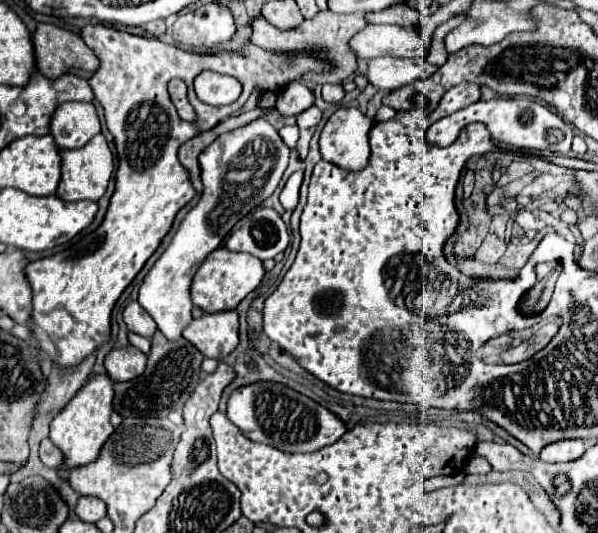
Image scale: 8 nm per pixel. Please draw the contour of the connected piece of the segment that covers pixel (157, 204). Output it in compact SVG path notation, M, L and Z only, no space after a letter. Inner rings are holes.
M101 24L85 26L81 36L99 58L99 68L89 78L89 86L93 88L95 100L105 108L105 120L115 138L119 166L115 174L115 194L111 196L101 226L93 234L81 238L71 250L41 258L25 268L29 286L33 286L31 334L37 340L37 348L61 368L75 366L111 340L111 310L115 302L157 250L159 242L169 232L175 214L195 196L189 174L177 160L179 146L195 138L201 130L211 130L223 118L229 118L247 102L255 86L263 92L277 92L287 82L301 78L303 72L321 72L329 68L307 56L277 56L255 44L249 44L243 50L247 56L229 52L199 56L155 38L133 36ZM201 70L235 76L243 84L241 96L229 106L209 106L201 102L193 90L193 78ZM171 78L181 78L187 84L187 100L197 114L195 122L177 116L175 104L167 92Z

